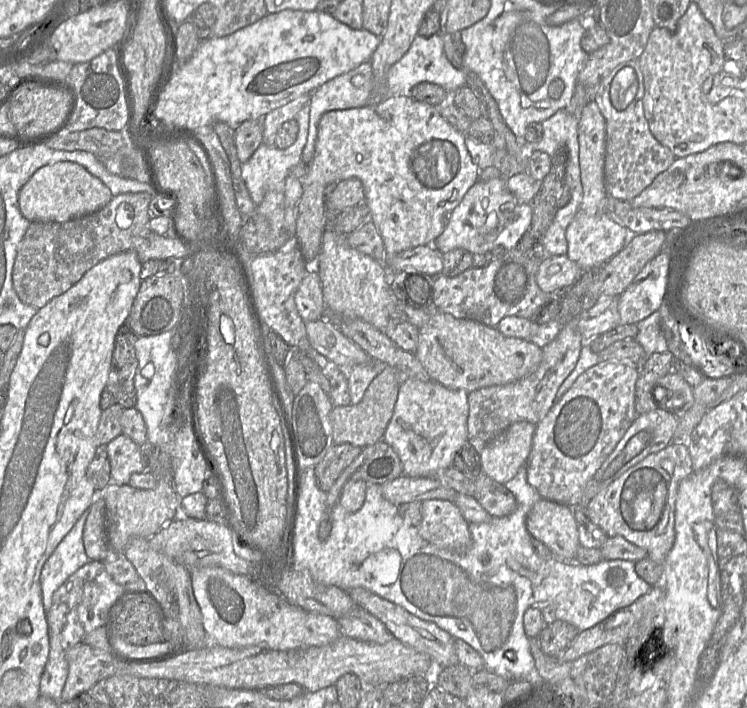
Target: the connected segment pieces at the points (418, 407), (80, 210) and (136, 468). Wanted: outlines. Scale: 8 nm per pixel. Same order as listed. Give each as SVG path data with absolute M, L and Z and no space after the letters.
M404 377L382 440L400 457L405 476L431 478L452 467L456 453L468 443L468 415L466 391L448 388L434 380Z
M61 161L39 168L20 189L18 203L30 222L66 222L99 211L112 197L110 189L83 166Z
M120 434L106 445L112 483L127 484L134 473L148 470L142 448L131 438Z

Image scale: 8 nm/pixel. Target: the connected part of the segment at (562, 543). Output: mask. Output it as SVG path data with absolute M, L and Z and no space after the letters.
M541 498L527 515L526 529L529 534L541 541L552 552L556 559L573 561L580 547L578 523L567 505Z

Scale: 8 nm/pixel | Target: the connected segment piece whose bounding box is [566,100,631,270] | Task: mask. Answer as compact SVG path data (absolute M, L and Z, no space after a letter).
M594 100L589 101L578 118L580 177L583 200L566 229L567 254L583 270L596 270L615 256L630 240L630 232L607 213L607 193L604 183L606 153L606 123Z

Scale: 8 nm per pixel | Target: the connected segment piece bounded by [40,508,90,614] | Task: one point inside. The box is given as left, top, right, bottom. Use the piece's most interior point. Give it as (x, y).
(69, 555)

